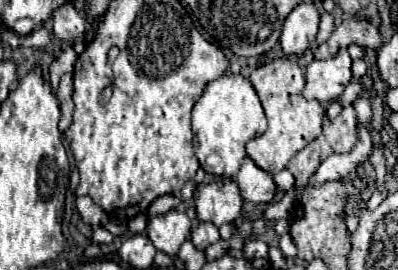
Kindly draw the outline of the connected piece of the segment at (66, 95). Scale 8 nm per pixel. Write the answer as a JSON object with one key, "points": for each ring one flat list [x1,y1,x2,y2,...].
{"points":[[72,73,62,75,60,79,60,87,56,91,58,99,60,99,60,109,62,109,62,117,60,117,60,131,64,133,68,129,68,125,72,123,72,111,74,111,74,103,72,103]]}

